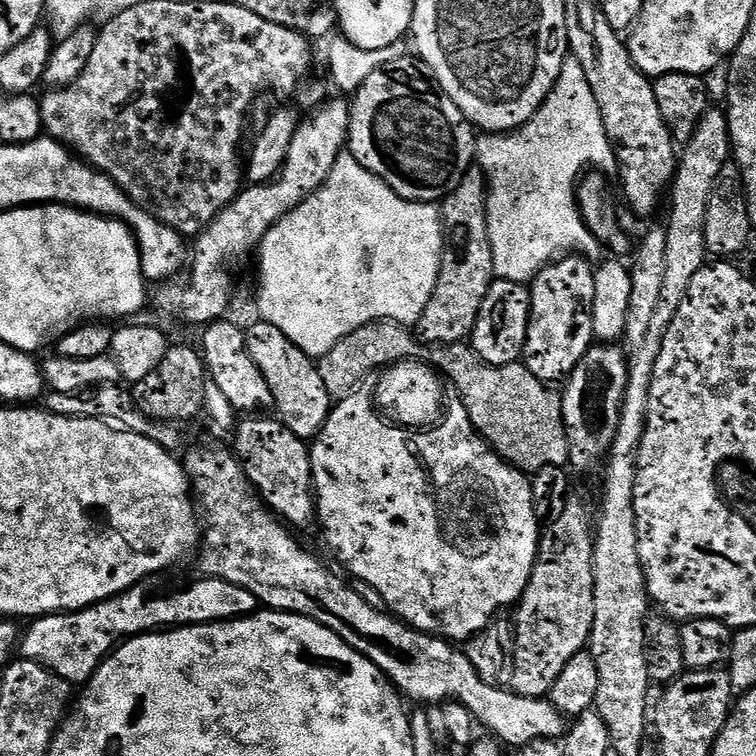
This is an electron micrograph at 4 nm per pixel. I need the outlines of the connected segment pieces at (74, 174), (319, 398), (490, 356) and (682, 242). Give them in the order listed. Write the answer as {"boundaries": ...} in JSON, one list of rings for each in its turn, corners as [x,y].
{"boundaries":[[[[34,138],[34,146],[30,146],[30,166],[32,166],[32,178],[30,178],[30,192],[36,190],[36,204],[66,204],[73,208],[89,210],[97,214],[105,214],[110,218],[121,218],[132,229],[136,245],[140,247],[140,268],[144,271],[149,281],[163,282],[173,277],[180,268],[180,259],[185,259],[186,248],[181,233],[173,228],[168,228],[158,220],[147,207],[136,204],[126,193],[108,176],[96,168],[89,166],[84,160],[77,158],[60,141],[51,138]]],[[[257,319],[256,324],[247,325],[244,337],[246,350],[250,358],[254,358],[258,370],[262,370],[262,378],[266,378],[266,386],[270,386],[270,394],[274,405],[275,415],[298,438],[311,441],[320,435],[322,426],[328,421],[328,413],[334,407],[332,396],[326,390],[326,382],[322,382],[322,374],[317,361],[306,355],[278,326]]],[[[493,279],[470,337],[472,351],[479,354],[486,364],[506,366],[517,363],[524,355],[531,305],[532,294],[524,284],[513,280]]],[[[709,107],[699,120],[695,132],[682,148],[678,156],[676,174],[670,181],[672,188],[672,209],[666,221],[666,254],[665,274],[663,274],[662,292],[658,297],[657,308],[650,321],[648,339],[658,342],[664,337],[668,323],[674,318],[686,289],[694,279],[694,274],[702,270],[706,263],[704,247],[704,227],[706,226],[706,202],[710,198],[710,190],[714,186],[714,178],[718,178],[718,170],[729,163],[730,149],[733,147],[732,137],[728,135],[728,117],[723,107]]]]}

